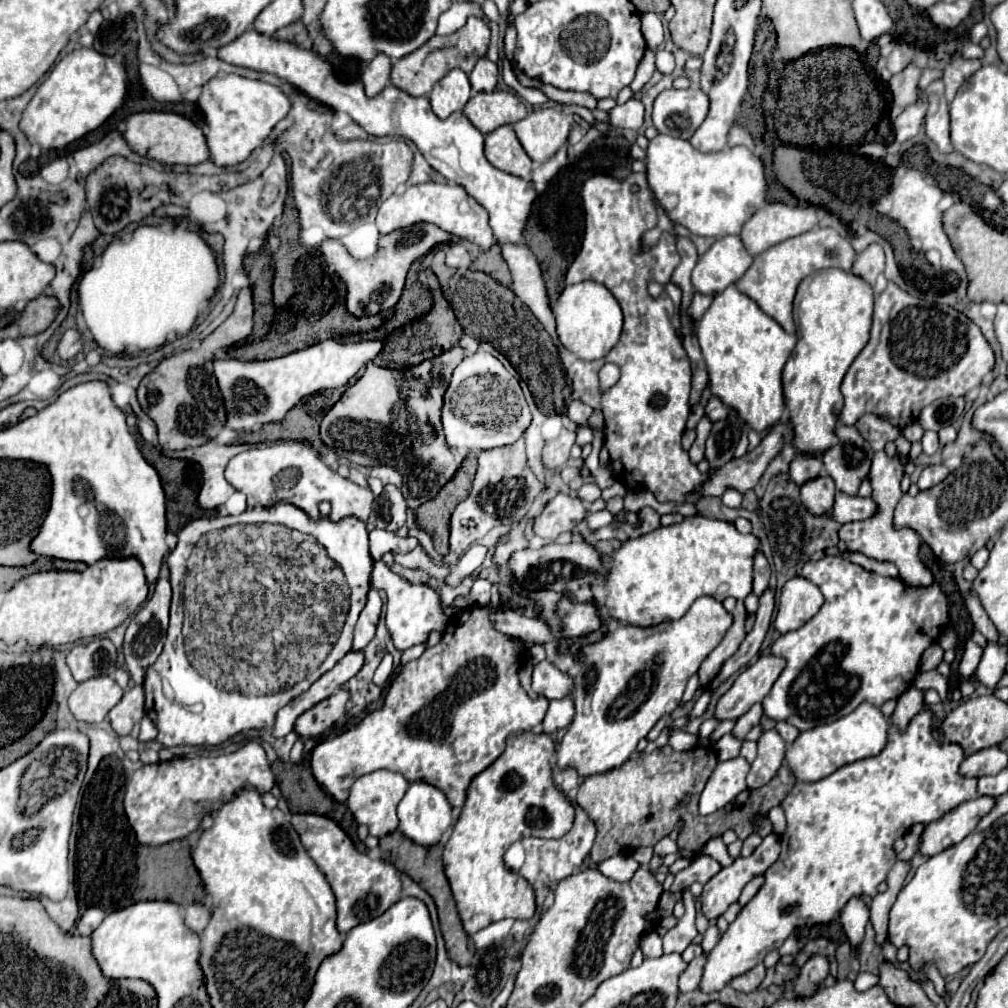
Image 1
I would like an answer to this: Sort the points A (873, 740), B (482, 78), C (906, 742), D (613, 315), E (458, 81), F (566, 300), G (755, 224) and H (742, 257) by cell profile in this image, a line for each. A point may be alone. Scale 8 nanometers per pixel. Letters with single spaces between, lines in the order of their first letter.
A
B
C
D F
E
G
H

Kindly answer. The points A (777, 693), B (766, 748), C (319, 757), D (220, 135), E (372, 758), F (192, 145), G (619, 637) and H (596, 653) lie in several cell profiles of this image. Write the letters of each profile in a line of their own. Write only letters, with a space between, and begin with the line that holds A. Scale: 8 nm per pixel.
A
B
C E
D
F
G H

